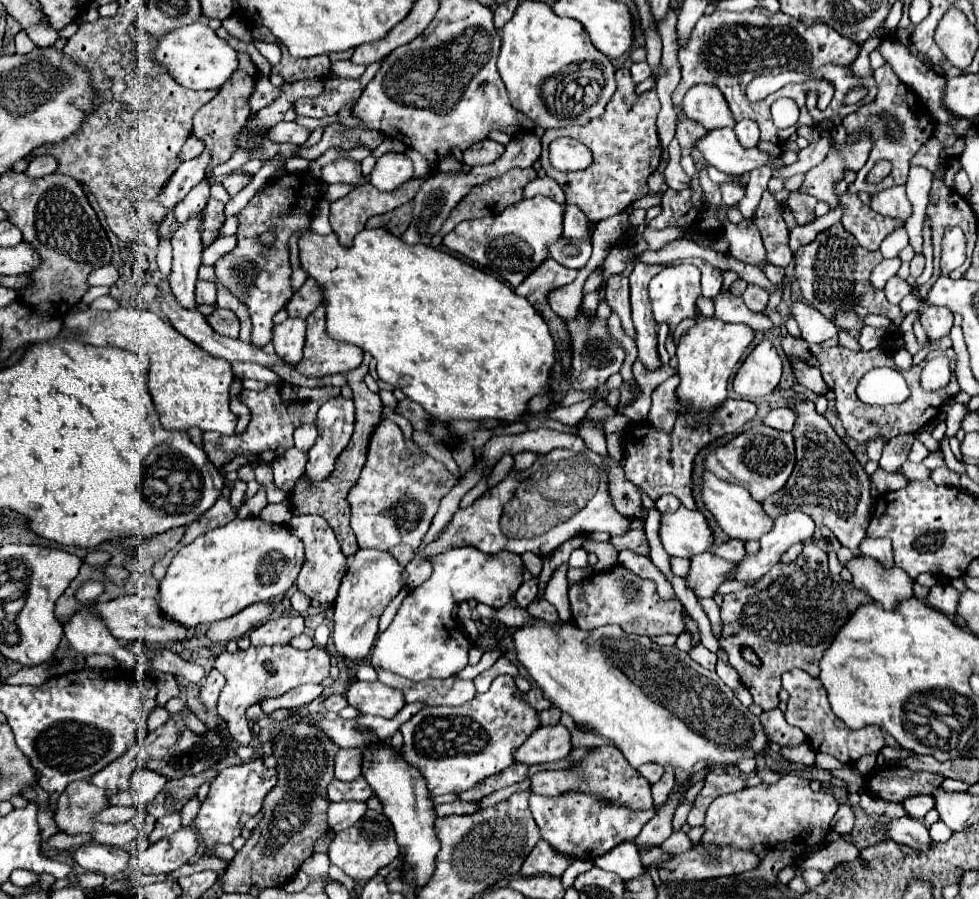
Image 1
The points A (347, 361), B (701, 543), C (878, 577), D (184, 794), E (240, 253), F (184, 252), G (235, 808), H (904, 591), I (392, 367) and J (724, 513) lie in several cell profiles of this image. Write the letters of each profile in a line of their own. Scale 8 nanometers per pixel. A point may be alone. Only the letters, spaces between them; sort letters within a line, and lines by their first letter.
A
B
C H
D
E
F
G
I
J

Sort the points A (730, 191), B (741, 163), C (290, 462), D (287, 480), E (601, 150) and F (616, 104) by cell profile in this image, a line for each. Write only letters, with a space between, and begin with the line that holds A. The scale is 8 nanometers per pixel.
A
B
C D
E F

